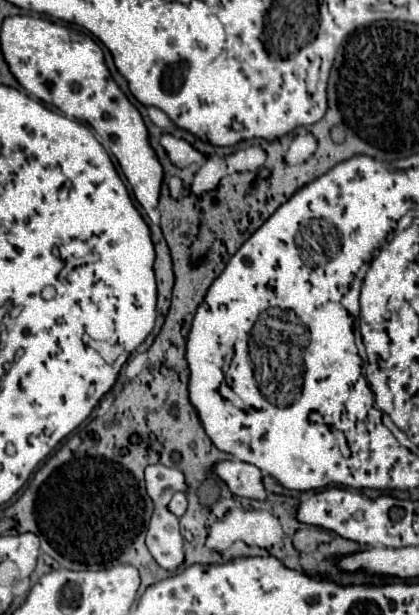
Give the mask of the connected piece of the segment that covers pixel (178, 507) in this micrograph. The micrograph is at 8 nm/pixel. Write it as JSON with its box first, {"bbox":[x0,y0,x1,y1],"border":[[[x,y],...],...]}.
{"bbox":[170,493,186,517],"border":[[[176,493],[170,501],[170,511],[176,515],[176,517],[182,517],[184,511],[186,511],[186,495],[184,493]]]}

